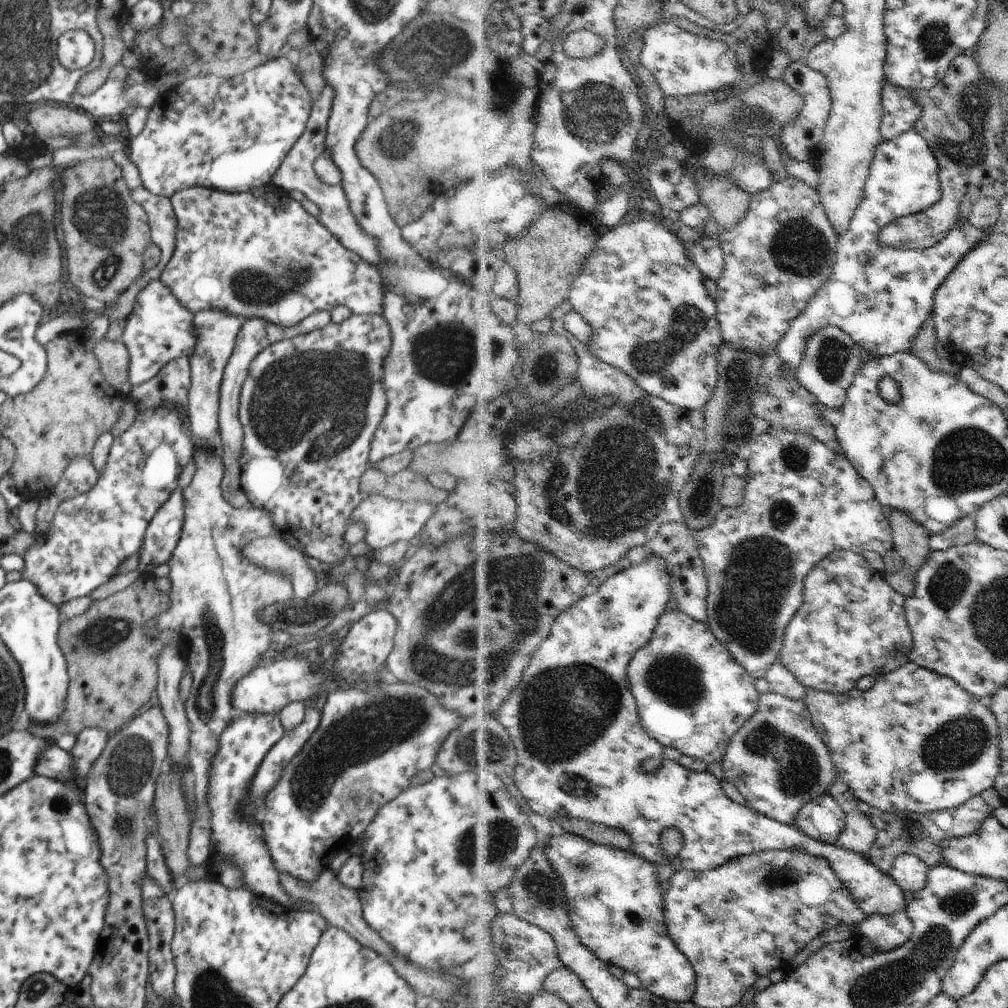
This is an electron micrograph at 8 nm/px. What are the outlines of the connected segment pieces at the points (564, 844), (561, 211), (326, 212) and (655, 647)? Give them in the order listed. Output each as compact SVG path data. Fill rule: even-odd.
M563 832L547 839L547 853L552 866L559 872L567 894L567 907L576 932L583 943L608 964L616 964L636 974L644 988L671 1001L692 1002L699 988L699 974L691 958L680 950L669 930L666 893L663 891L656 863L639 855L634 849L598 844L578 834Z
M567 202L551 208L528 236L512 241L504 249L507 260L518 271L521 284L519 325L528 328L554 316L571 298L571 290L579 280L587 259L599 244L601 234L598 216Z
M326 84L319 97L311 102L311 113L304 132L292 146L290 152L284 158L280 168L272 175L272 184L284 189L286 192L291 190L300 190L304 193L306 199L312 201L321 212L319 217L321 223L333 234L339 241L352 252L364 257L370 264L379 268L381 257L377 249L377 241L363 232L362 227L357 223L356 217L350 210L348 199L344 189L340 185L327 185L316 176L314 164L315 160L325 152L327 124L331 113L334 100L334 89Z
M673 607L668 610L660 621L654 640L646 646L646 648L643 648L642 652L636 655L635 660L632 661L631 664L629 681L631 682L632 692L636 695L639 702L639 713L643 718L644 728L648 731L648 734L651 734L655 739L659 739L664 746L674 747L683 755L705 760L708 764L714 764L714 762L723 763L731 749L731 744L732 741L735 740L735 736L759 711L762 694L758 692L758 688L756 688L755 675L744 666L744 663L741 663L739 659L732 654L732 651L723 642L720 642L720 639L716 636L715 630L709 622L702 622L678 608Z

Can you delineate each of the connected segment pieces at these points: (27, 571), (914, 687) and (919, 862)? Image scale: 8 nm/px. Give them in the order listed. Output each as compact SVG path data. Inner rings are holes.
M173 407L137 412L128 430L114 439L104 470L92 490L61 502L48 534L40 534L41 544L32 545L23 554L25 567L21 570L21 578L34 583L40 594L56 606L78 597L86 597L109 578L113 578L118 566L140 550L147 526L176 490L182 468L192 461L195 444L188 434L188 420L185 413Z
M910 661L896 672L878 676L876 686L869 691L860 690L858 687L844 694L834 694L818 689L809 689L805 698L811 706L815 727L819 730L820 738L827 742L835 758L839 774L856 793L857 799L867 802L872 807L878 807L893 813L896 811L914 811L915 813L931 813L939 810L955 809L963 805L970 798L981 795L985 790L992 788L996 775L1000 770L1001 756L999 728L994 714L988 707L988 701L980 700L955 681L955 679L925 669L916 661Z
M906 853L896 861L891 873L906 892L916 894L925 887L930 867L920 856Z

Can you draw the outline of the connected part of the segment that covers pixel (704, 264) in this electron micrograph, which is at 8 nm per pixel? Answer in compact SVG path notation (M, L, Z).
M702 237L691 249L694 260L709 278L716 282L723 278L727 268L727 256L720 238Z

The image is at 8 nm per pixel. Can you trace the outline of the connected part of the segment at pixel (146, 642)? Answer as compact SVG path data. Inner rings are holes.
M140 575L126 589L110 595L104 600L93 601L81 615L65 619L59 625L58 642L67 660L69 687L65 698L64 710L60 716L48 724L28 722L28 731L45 741L55 742L59 736L72 732L78 734L84 729L96 727L108 734L124 728L135 715L148 705L152 690L157 687L157 654L164 645L180 645L180 634L171 629L162 630L151 639L145 631L145 625L166 612L171 605L169 593L156 592L155 580L142 578Z

